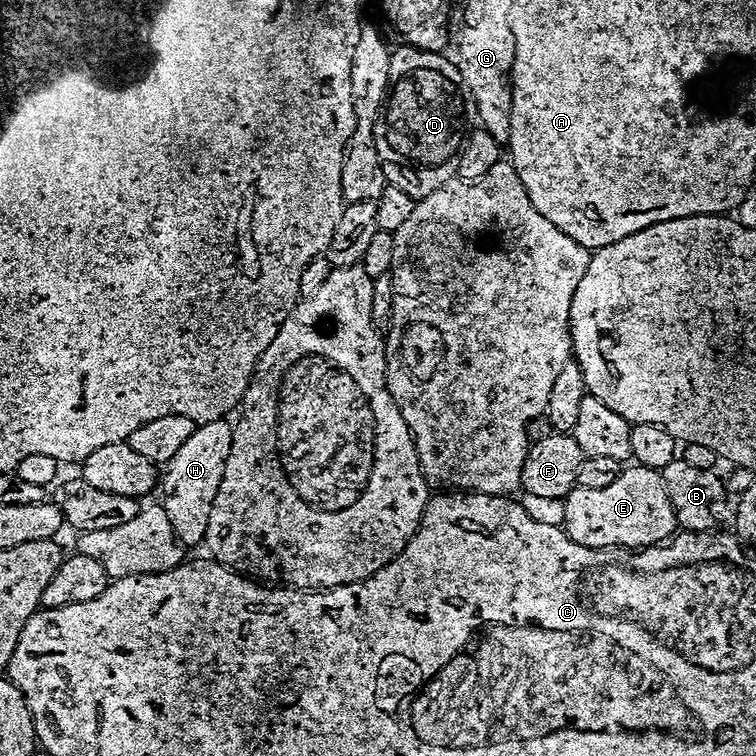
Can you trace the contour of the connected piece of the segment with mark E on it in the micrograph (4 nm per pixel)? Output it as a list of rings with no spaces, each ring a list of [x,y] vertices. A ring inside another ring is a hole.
[[[628,467],[610,486],[598,490],[575,487],[564,497],[566,518],[562,527],[571,540],[591,548],[643,550],[663,545],[677,531],[674,506],[666,494],[663,475],[655,468]]]

